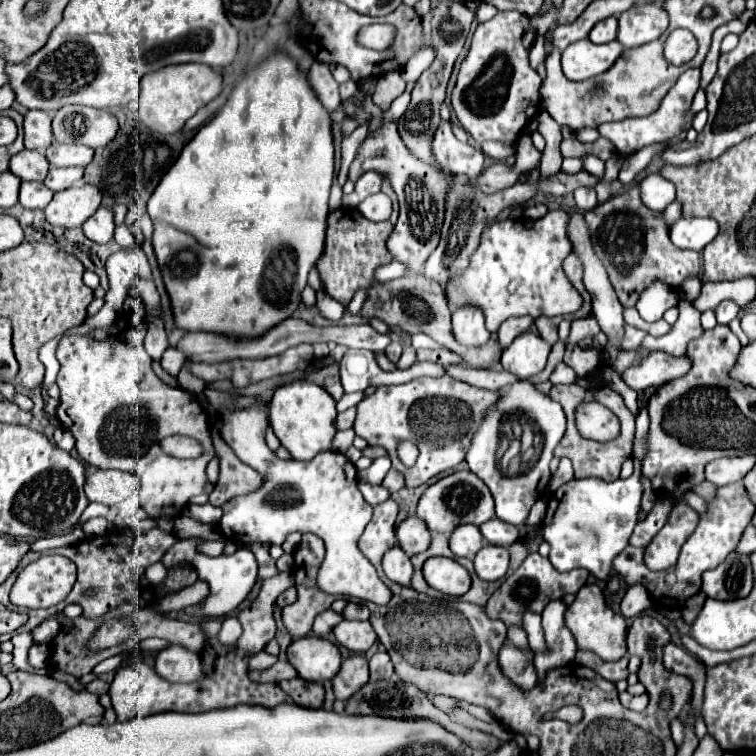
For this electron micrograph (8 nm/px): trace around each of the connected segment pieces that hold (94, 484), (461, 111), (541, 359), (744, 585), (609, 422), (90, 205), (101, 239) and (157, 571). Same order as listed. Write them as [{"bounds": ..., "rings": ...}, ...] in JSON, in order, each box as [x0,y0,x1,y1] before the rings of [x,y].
[{"bounds":[85,470,139,506],"rings":[[[97,470],[95,474],[87,476],[85,482],[85,494],[89,502],[101,502],[109,506],[127,500],[137,490],[139,490],[137,476],[121,470]]]},{"bounds":[451,12,541,146],"rings":[[[497,12],[495,18],[477,26],[473,40],[471,40],[469,54],[461,62],[461,68],[457,74],[457,84],[451,92],[453,112],[459,120],[459,124],[471,134],[471,138],[477,144],[481,144],[485,140],[497,140],[497,142],[503,142],[505,146],[509,146],[519,138],[521,130],[531,122],[531,118],[539,114],[539,110],[541,110],[541,106],[539,106],[541,78],[529,66],[529,50],[531,50],[533,40],[535,40],[535,34],[529,24],[529,18],[521,12]]]},{"bounds":[501,332,551,380],"rings":[[[525,332],[517,336],[509,348],[501,354],[501,366],[515,374],[519,380],[527,380],[545,368],[551,346],[545,344],[537,334]]]},{"bounds":[703,552,755,600],"rings":[[[731,552],[723,564],[703,574],[703,592],[717,600],[735,600],[749,596],[755,584],[749,556]]]},{"bounds":[575,400,619,440],"rings":[[[595,400],[579,404],[575,410],[575,418],[577,430],[581,432],[583,438],[613,440],[619,434],[619,420],[613,416],[609,408]]]},{"bounds":[45,184,99,228],"rings":[[[79,184],[57,192],[45,208],[45,216],[53,226],[77,228],[99,208],[99,204],[99,190],[89,184]]]},{"bounds":[83,208,115,244],"rings":[[[99,208],[85,224],[83,224],[83,232],[89,240],[97,242],[97,244],[107,244],[113,240],[113,230],[115,230],[115,222],[113,222],[113,212],[107,208]]]},{"bounds":[144,562,168,585],"rings":[[[157,562],[149,566],[144,573],[144,576],[153,585],[160,584],[167,577],[168,570],[162,562]]]}]

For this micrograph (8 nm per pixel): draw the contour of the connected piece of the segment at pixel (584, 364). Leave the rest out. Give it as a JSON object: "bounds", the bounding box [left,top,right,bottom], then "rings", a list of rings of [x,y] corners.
{"bounds":[563,346,601,377],"rings":[[[576,346],[564,355],[563,362],[571,366],[578,376],[585,377],[599,366],[601,354],[595,350],[581,350]]]}

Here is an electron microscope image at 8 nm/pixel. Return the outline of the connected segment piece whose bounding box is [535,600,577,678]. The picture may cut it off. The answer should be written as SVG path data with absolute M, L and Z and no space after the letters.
M551 600L543 610L543 634L549 650L535 654L535 668L539 678L545 676L549 668L565 666L575 660L577 644L573 634L565 628L565 610L567 606L561 600Z

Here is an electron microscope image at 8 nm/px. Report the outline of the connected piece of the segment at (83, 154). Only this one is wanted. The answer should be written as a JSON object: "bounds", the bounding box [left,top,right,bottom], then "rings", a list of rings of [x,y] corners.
{"bounds":[47,142,93,166],"rings":[[[53,142],[47,148],[47,160],[51,166],[87,166],[93,160],[93,150],[79,144]]]}

